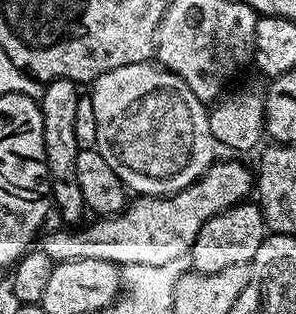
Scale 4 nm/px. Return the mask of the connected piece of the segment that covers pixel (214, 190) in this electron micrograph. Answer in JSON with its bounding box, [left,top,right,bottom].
[36,160,256,267]

